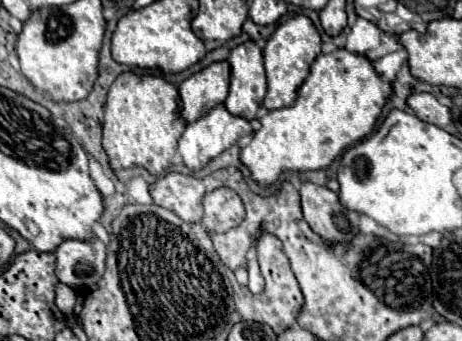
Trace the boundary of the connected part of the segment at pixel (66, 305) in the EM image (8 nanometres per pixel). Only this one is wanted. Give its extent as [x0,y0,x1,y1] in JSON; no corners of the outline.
[55,283,75,315]

